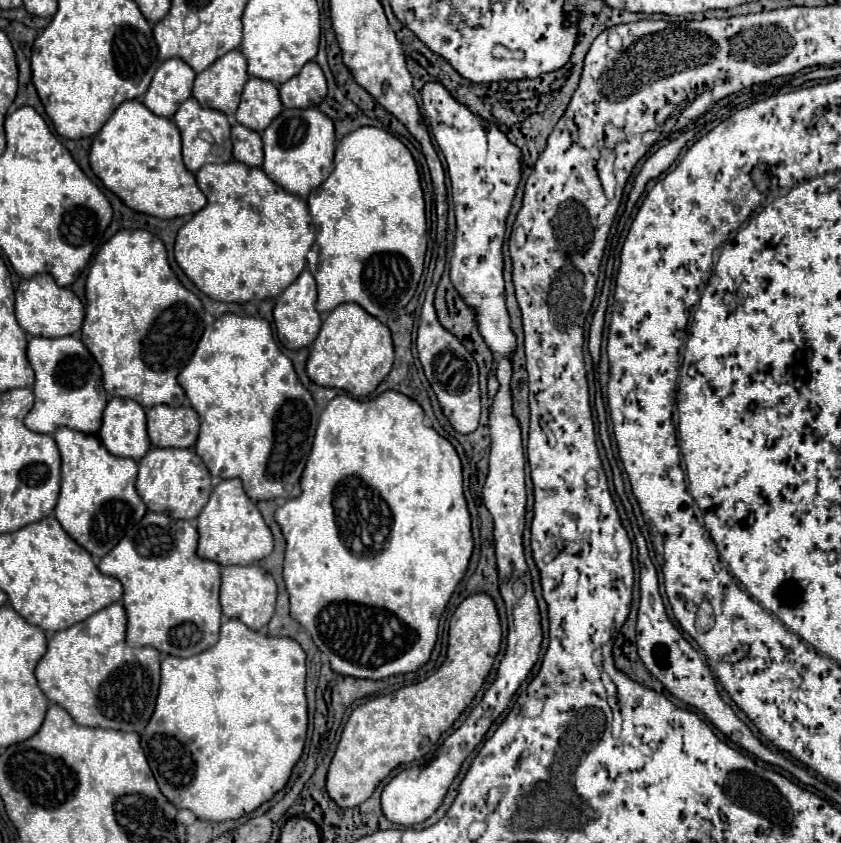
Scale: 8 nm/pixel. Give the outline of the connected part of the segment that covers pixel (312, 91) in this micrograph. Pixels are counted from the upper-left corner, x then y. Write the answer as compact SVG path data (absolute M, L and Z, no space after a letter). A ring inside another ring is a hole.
M308 61L302 71L280 85L280 99L284 107L318 107L326 97L326 77L316 61Z

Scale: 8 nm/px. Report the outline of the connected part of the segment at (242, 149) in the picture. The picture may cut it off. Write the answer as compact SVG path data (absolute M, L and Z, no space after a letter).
M236 123L232 127L232 145L234 145L234 159L244 165L262 165L264 153L262 153L262 139L256 131Z

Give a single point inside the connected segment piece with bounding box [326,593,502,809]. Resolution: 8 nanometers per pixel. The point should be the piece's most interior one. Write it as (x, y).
(389, 730)

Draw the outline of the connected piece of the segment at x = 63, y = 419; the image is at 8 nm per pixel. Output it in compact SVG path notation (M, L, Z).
M72 335L58 339L32 337L28 341L28 361L36 373L36 381L32 387L36 403L24 419L26 427L30 431L46 435L54 435L58 427L70 427L92 435L98 433L108 397L102 387L100 367L82 345L82 341Z

